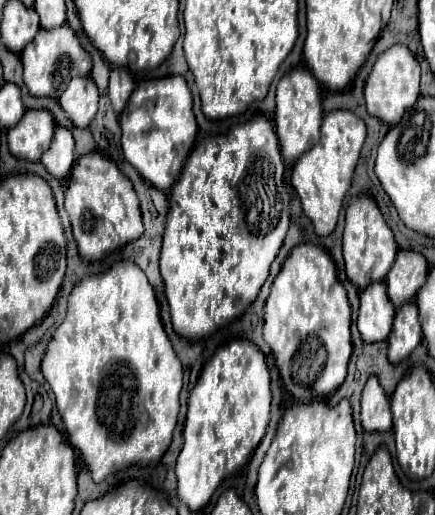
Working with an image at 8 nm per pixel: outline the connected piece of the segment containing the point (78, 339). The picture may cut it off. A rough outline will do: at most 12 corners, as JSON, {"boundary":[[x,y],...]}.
{"boundary":[[133,261],[41,359],[99,483],[167,451],[183,367]]}

